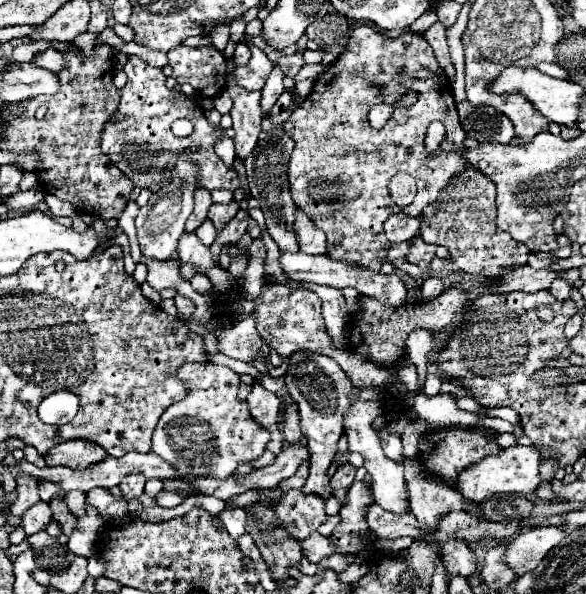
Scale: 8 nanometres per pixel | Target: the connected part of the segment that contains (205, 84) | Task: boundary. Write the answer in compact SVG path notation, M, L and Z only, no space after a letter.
M186 47L168 51L168 61L180 85L192 85L200 95L214 97L224 91L226 61L216 47Z

